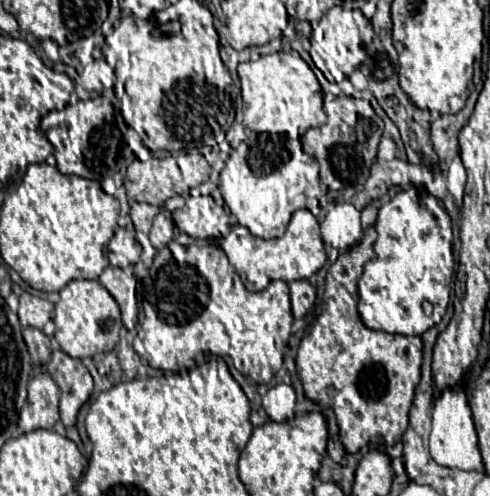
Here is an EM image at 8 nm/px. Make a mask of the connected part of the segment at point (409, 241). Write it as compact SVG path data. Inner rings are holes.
M415 187L401 191L389 203L379 209L377 215L377 241L373 245L375 259L365 265L365 271L359 279L359 315L369 329L381 329L395 335L415 337L423 335L435 327L447 313L451 301L451 277L453 277L453 235L449 215L439 199L433 199L427 191L417 191ZM423 303L431 303L433 311L427 315Z

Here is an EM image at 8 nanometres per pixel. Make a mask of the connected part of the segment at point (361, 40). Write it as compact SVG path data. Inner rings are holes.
M333 7L323 15L323 19L319 21L319 29L313 29L309 39L309 54L316 67L328 81L341 83L367 57L367 47L373 41L373 27L359 9L345 11L341 7Z

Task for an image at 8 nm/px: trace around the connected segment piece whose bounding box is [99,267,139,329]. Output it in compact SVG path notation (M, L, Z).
M107 267L103 269L99 283L115 297L115 301L121 307L123 325L127 329L133 329L137 323L137 299L135 299L135 277L127 275L119 267Z

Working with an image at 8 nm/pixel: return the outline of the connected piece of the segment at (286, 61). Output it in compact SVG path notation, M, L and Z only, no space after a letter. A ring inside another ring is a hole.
M285 51L263 55L257 61L239 63L237 73L239 73L239 79L241 79L241 95L243 95L243 103L245 103L243 123L251 131L257 131L257 133L285 133L280 135L293 135L294 139L295 137L300 139L307 129L321 127L325 123L321 85L319 85L315 73L311 71L311 67L299 55L285 53Z

